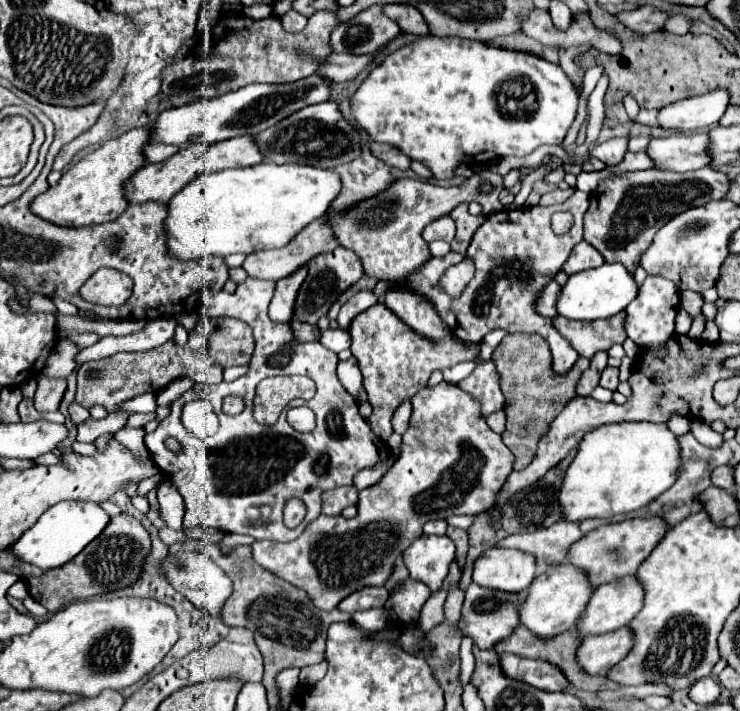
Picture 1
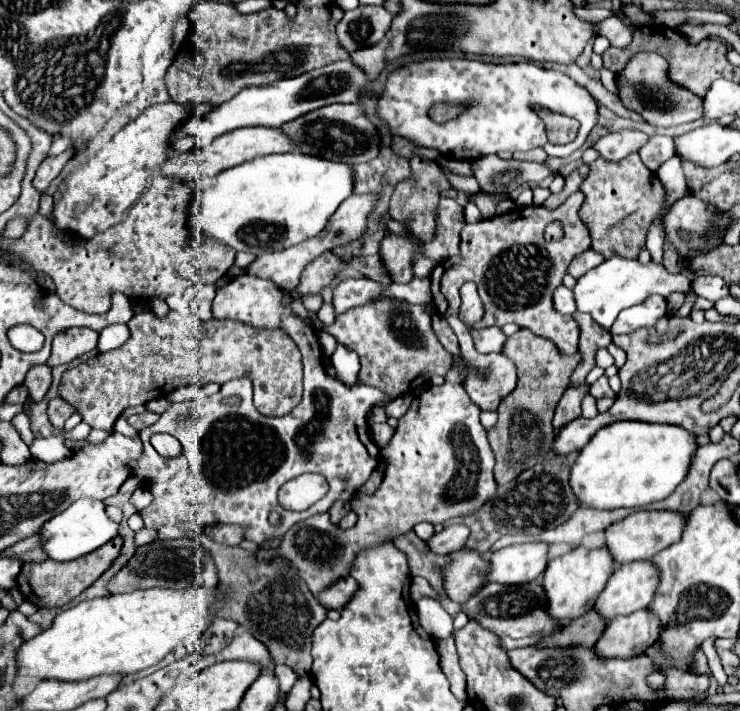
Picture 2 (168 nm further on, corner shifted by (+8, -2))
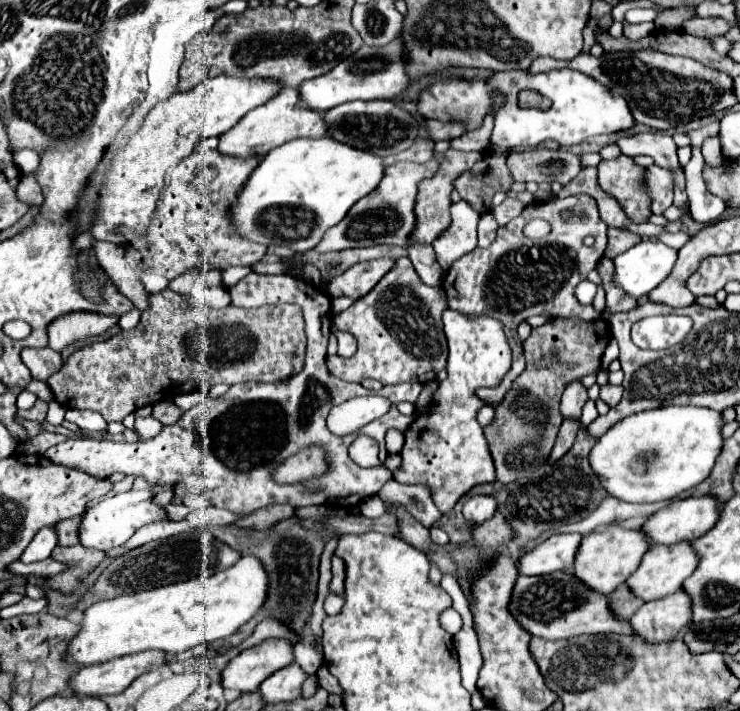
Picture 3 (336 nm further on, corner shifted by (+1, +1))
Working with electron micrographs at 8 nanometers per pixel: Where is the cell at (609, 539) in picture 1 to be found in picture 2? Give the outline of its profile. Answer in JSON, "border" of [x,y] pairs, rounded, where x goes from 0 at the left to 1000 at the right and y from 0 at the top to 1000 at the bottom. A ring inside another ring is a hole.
{"border":[[[865,717],[832,737],[824,737],[822,745],[816,748],[816,759],[819,759],[816,765],[827,776],[827,785],[835,793],[849,793],[857,788],[878,788],[903,765],[911,765],[914,759],[919,759],[924,731],[927,729],[922,723],[905,720],[905,717]]]}

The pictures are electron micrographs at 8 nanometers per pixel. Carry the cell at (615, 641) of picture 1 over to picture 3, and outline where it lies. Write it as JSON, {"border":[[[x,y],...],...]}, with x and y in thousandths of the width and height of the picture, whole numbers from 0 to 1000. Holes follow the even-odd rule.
{"border":[[[918,828],[901,840],[874,845],[855,868],[853,879],[874,902],[901,902],[934,873],[934,840]]]}

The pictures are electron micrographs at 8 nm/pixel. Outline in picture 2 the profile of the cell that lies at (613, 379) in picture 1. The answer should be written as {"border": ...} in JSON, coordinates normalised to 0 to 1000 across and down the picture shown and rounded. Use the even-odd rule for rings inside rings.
{"border":[[[814,529],[814,532],[808,532],[800,543],[797,543],[797,554],[803,557],[803,560],[814,560],[814,557],[830,557],[830,551],[824,549],[824,543],[822,543],[822,532],[819,529]]]}

